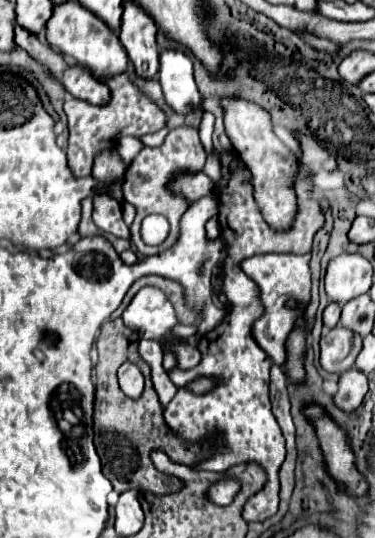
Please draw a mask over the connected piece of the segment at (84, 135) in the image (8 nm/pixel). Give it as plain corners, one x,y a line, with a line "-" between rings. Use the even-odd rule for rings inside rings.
127,72
109,78
107,86
113,94
113,98
107,106
89,106
87,102
79,102
69,94
65,96
63,110
65,110
67,120
69,120
67,160
69,160
69,168
73,170
73,174
77,178
89,176
95,152
103,150
105,144
111,142
115,136
119,136
119,134
143,136
143,134
151,132
151,128
163,128
165,126
165,114
129,82

